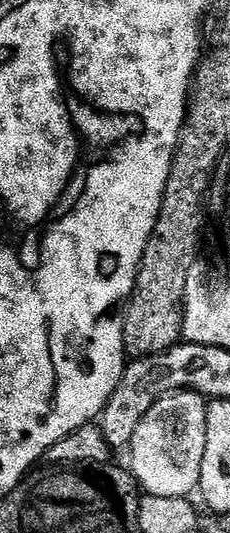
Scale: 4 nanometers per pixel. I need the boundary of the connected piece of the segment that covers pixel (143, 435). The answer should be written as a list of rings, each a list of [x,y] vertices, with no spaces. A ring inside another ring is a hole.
[[[174,392],[171,396],[162,396],[149,410],[149,414],[145,414],[141,426],[137,426],[137,434],[133,434],[129,449],[129,471],[146,495],[161,498],[190,497],[191,491],[194,493],[198,489],[201,462],[207,449],[207,405],[208,401],[197,392]]]

